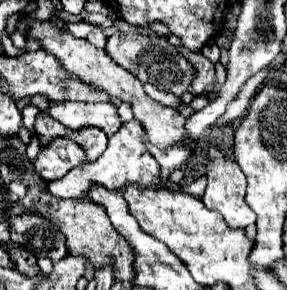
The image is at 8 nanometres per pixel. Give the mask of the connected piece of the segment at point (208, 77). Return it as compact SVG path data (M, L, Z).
M184 46L177 48L197 70L190 88L196 94L206 90L206 87L216 83L215 66L201 52L192 52Z

